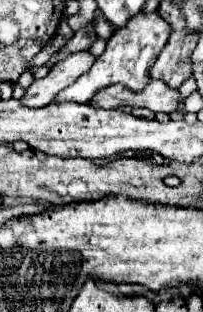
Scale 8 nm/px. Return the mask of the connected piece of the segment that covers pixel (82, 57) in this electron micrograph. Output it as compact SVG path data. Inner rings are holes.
M89 52L71 54L63 62L55 64L53 70L45 78L35 80L25 90L25 96L21 98L21 104L27 106L27 108L43 108L43 106L51 104L55 100L55 96L63 88L73 84L81 74L85 74L91 68L93 62L95 62L95 58Z

